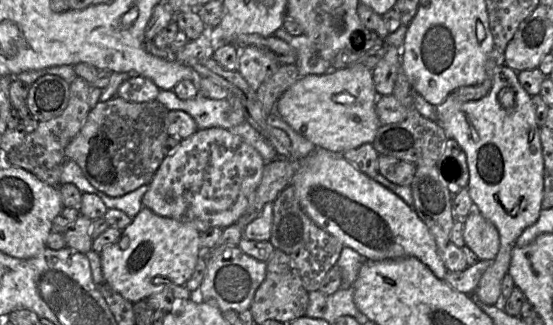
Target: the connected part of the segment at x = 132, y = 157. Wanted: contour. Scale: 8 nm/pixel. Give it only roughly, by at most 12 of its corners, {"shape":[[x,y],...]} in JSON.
{"shape":[[116,96],[66,147],[90,184],[119,197],[151,182],[168,111]]}

